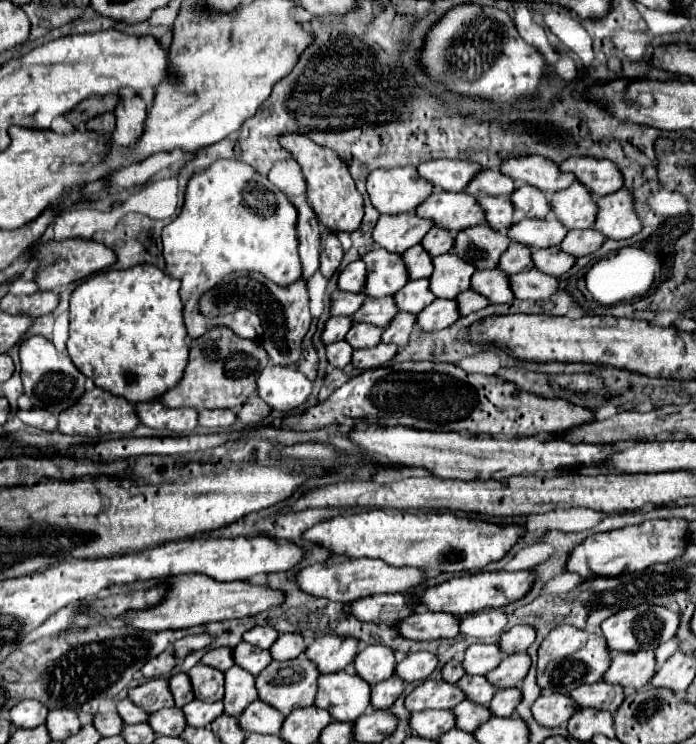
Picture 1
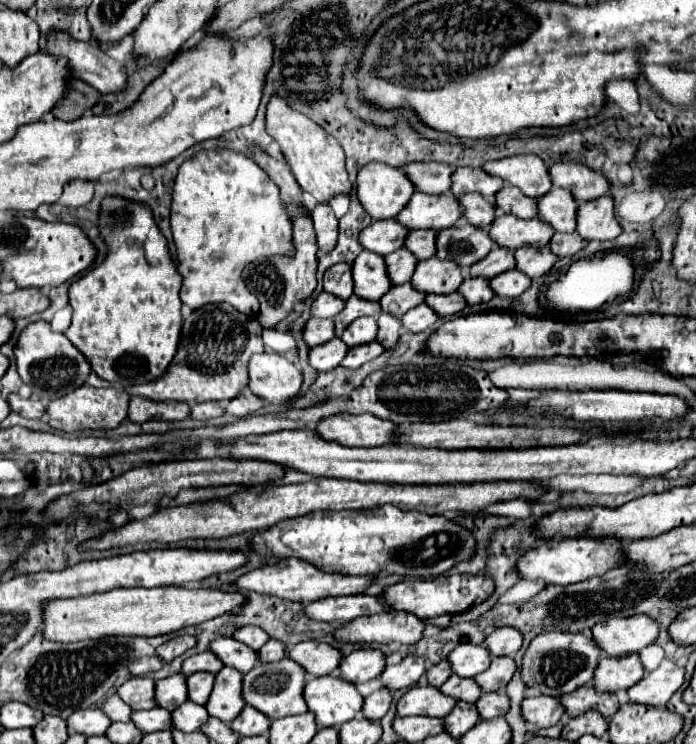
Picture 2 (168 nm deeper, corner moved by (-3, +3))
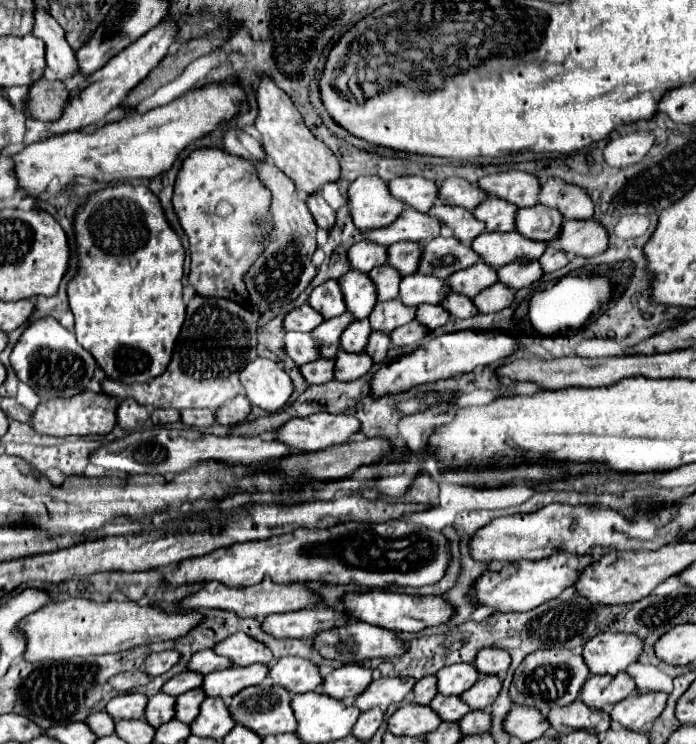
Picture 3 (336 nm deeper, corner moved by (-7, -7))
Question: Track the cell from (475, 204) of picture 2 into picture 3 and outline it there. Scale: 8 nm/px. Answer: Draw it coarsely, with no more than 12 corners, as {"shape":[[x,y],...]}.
{"shape":[[436,204],[428,214],[464,244],[486,230],[470,210]]}

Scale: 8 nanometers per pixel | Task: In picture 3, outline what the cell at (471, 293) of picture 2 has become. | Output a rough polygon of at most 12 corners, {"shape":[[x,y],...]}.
{"shape":[[450,294],[442,306],[456,318],[478,314],[472,298]]}

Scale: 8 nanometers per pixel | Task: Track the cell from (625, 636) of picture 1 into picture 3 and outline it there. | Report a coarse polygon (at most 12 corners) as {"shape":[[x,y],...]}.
{"shape":[[602,632],[584,644],[592,674],[616,676],[640,658],[634,634]]}

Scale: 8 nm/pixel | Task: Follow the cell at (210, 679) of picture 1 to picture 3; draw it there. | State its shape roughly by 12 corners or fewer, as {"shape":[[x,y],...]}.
{"shape":[[194,688],[176,698],[176,718],[196,720],[206,694]]}

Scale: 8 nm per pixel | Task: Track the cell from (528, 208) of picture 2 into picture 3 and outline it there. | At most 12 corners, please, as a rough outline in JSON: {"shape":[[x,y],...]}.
{"shape":[[486,198],[474,216],[486,230],[516,230],[516,204]]}

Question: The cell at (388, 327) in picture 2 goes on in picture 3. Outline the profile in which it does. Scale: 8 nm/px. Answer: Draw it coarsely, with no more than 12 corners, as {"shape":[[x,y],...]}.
{"shape":[[372,332],[366,352],[380,364],[390,350],[386,332]]}

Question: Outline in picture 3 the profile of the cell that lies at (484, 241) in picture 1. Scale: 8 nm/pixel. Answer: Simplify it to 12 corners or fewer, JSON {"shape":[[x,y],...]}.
{"shape":[[456,238],[424,244],[418,272],[448,278],[480,256]]}

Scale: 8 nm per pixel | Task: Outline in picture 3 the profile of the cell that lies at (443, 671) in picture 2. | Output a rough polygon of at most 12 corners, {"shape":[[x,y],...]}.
{"shape":[[424,676],[416,682],[418,704],[430,704],[438,694],[436,676]]}

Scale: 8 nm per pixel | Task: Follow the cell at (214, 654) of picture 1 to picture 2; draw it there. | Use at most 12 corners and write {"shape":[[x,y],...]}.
{"shape":[[212,652],[184,660],[180,672],[220,672],[224,664]]}

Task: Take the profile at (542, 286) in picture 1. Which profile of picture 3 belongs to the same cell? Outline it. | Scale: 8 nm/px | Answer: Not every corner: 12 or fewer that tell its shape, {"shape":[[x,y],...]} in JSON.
{"shape":[[506,284],[482,290],[474,304],[480,312],[500,312],[516,298]]}

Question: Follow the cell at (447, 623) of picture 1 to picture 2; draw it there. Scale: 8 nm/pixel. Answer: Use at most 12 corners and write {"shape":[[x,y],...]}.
{"shape":[[388,610],[354,618],[336,628],[348,644],[422,638],[424,622],[414,614]]}

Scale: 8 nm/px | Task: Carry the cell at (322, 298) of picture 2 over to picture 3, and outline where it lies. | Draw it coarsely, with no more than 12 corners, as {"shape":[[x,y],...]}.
{"shape":[[310,304],[294,308],[284,328],[312,332],[324,316]]}

